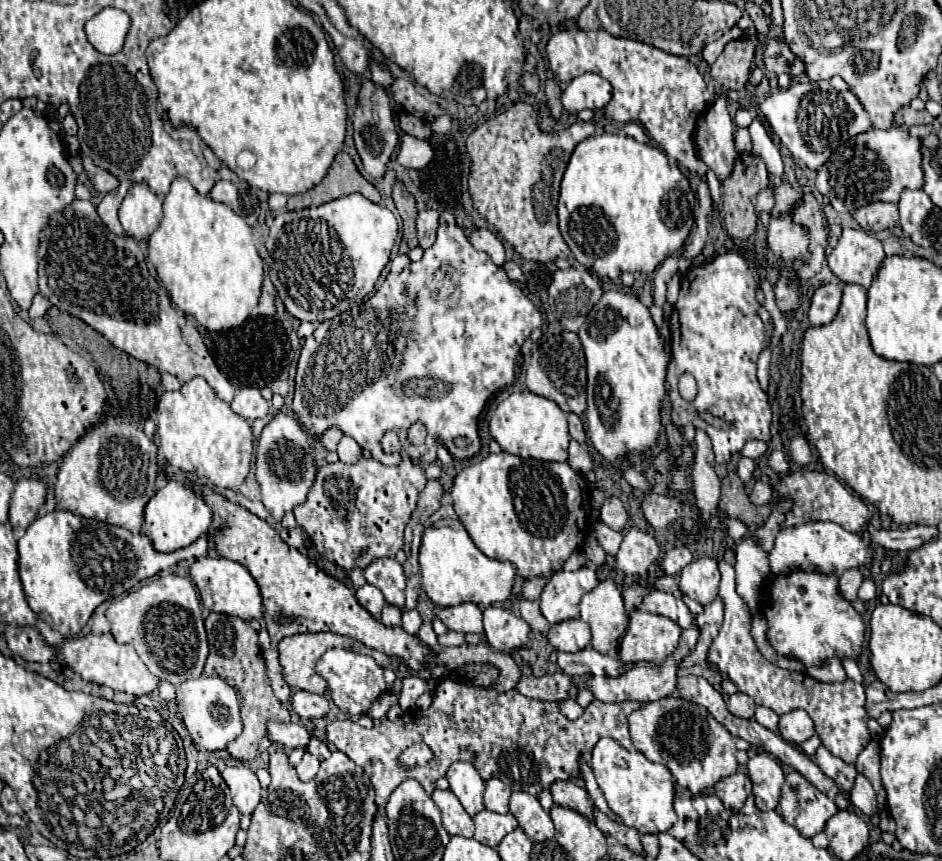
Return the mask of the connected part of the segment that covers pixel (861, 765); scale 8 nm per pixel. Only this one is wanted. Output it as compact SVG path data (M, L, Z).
M872 740L858 756L856 760L856 768L860 774L864 774L874 790L878 792L878 802L880 802L880 808L884 808L886 804L886 792L884 792L884 786L882 786L882 780L880 780L880 746L878 746L878 740Z

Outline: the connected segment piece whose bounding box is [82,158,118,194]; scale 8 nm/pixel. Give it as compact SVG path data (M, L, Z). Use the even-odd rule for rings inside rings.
M82 158L82 160L84 160L84 170L98 192L106 194L118 186L118 178L114 178L114 174L102 170L100 166L94 166L94 162L90 158Z

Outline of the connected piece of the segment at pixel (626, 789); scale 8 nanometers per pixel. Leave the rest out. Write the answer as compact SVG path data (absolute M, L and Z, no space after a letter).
M600 738L592 750L592 770L610 810L626 826L636 828L640 834L660 834L676 822L672 808L674 776L666 766L650 762L642 752L628 752L614 738Z

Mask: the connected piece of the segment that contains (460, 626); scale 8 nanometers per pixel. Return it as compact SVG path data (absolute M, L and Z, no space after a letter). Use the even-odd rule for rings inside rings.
M460 604L454 608L438 608L436 616L448 630L462 634L482 634L482 610L476 604Z

